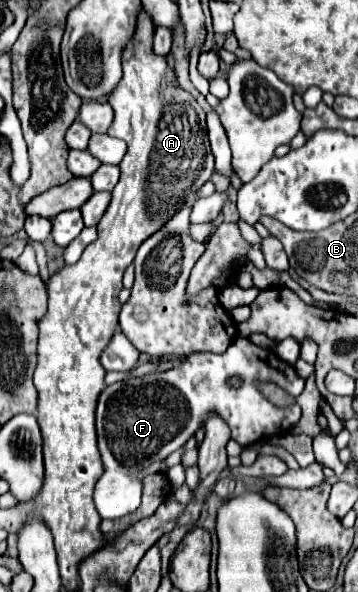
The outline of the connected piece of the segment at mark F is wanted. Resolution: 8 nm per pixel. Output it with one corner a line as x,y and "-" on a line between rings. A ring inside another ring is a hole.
238,336
222,354
196,352
166,372
128,378
106,386
98,398
96,410
98,450
104,464
104,474
94,490
96,510
100,516
114,520
130,514
130,500
126,500
126,480
130,480
130,472
126,472
126,468
144,468
150,464
148,460
158,458
156,454
170,456
186,444
212,410
228,422
232,440
240,446
248,446
264,438
268,440
278,436
280,430
286,434
300,420
300,406
298,402
284,408
274,406
258,388
264,382
280,386
294,398
298,398
304,390
304,380
296,374
294,366
278,360
272,350
260,348
248,338
-
234,374
242,378
242,386
238,390
226,384
226,380

